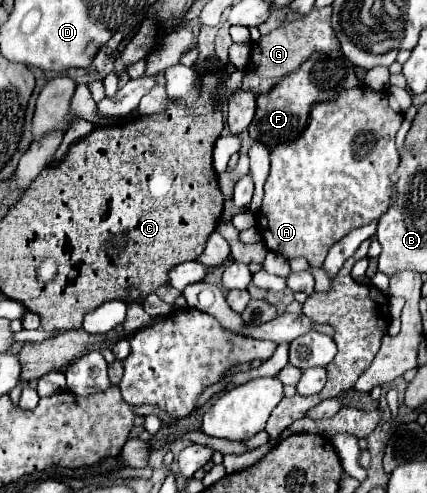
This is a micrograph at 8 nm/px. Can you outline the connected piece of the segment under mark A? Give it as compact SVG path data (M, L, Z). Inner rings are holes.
M356 87L342 91L334 101L316 103L304 135L270 153L270 175L264 185L264 203L257 219L264 245L286 259L304 257L312 267L322 267L328 249L336 241L348 235L354 227L382 217L392 199L394 183L390 181L390 175L400 161L394 147L394 137L400 125L402 115L390 109L386 91Z

